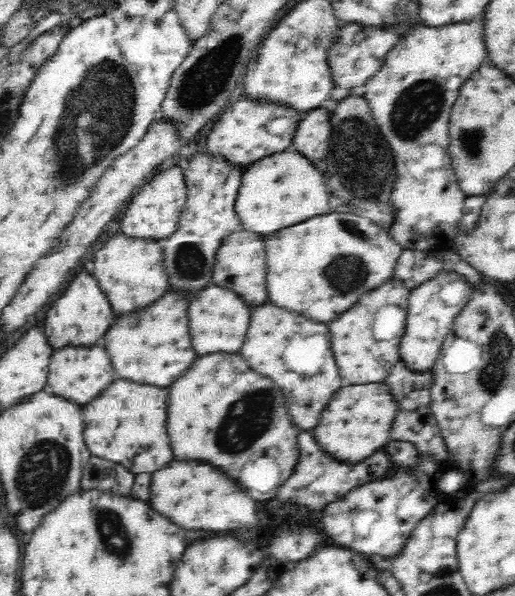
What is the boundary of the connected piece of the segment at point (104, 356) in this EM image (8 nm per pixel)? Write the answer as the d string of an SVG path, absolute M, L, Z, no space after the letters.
M101 342L95 346L64 345L54 349L48 371L47 389L55 396L66 397L81 406L99 396L108 384L117 378L109 353Z

